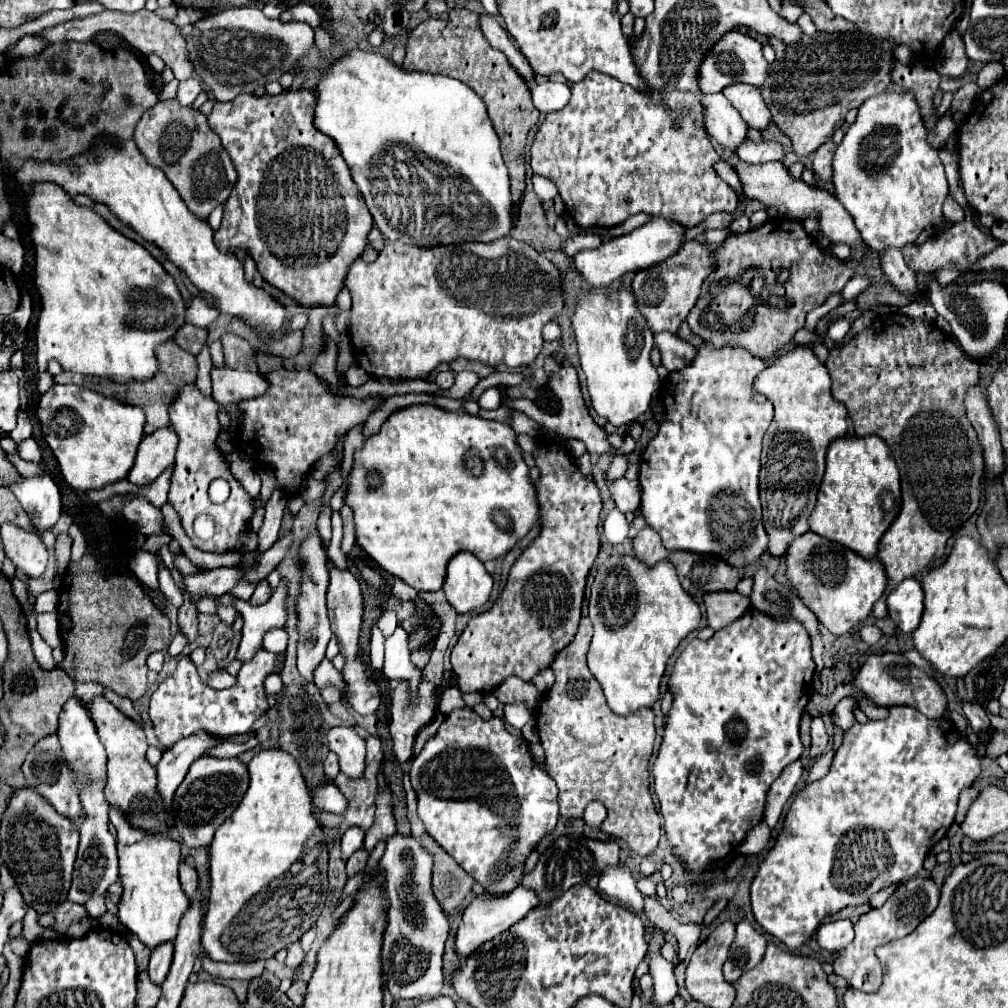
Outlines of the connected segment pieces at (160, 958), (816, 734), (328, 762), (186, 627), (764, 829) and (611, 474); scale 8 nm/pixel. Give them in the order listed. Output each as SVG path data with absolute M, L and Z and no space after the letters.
M173 941L157 945L151 951L149 973L151 973L151 981L155 981L157 985L163 983L163 977L167 977L167 969L171 967L171 957L173 957Z
M813 717L811 719L811 757L819 757L825 749L827 749L827 743L829 743L829 737L827 737L827 731L825 731L825 725L823 725L823 719L821 717Z
M329 753L329 755L327 755L327 759L323 761L323 767L325 767L325 775L327 775L329 779L333 779L333 777L339 773L339 761L337 761L335 753Z
M185 595L185 605L179 609L179 631L187 637L187 643L197 639L197 609L189 595Z
M765 821L757 823L755 827L751 827L743 839L743 843L737 847L739 853L743 855L753 855L753 853L761 853L767 843L769 843L769 835L771 835L771 829L767 827Z
M615 455L611 461L611 467L605 475L607 475L607 479L617 479L617 477L623 477L625 471L627 471L627 455Z

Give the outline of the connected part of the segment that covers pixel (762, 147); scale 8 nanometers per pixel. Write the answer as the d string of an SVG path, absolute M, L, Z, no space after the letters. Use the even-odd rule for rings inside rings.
M745 139L737 147L735 153L745 163L767 163L767 161L783 161L785 159L783 145L777 143L777 141L759 141L759 143L753 143L753 141Z

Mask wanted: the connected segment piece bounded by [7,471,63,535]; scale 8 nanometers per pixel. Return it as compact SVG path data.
M47 471L35 477L21 477L19 481L7 483L7 489L15 495L21 507L31 517L31 523L39 535L51 531L63 515L63 501L59 487Z

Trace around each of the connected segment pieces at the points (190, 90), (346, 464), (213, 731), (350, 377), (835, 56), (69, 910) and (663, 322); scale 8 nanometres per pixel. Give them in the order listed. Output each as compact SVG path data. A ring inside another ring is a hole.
M187 79L187 81L179 81L179 89L177 89L177 101L183 105L183 107L189 107L197 95L201 93L201 83L197 79Z
M357 425L353 427L347 437L345 437L345 459L343 459L343 477L349 475L349 469L351 469L351 463L353 463L353 453L363 445L365 437L363 437L363 425Z
M259 649L259 653L253 655L253 659L245 661L239 675L237 683L229 689L217 691L209 685L205 685L199 679L197 667L189 657L181 657L177 663L177 669L171 677L161 681L151 695L151 705L149 705L149 717L155 727L155 735L161 741L165 749L173 747L179 739L191 737L199 731L215 737L215 739L227 739L235 735L247 735L251 733L253 723L267 713L269 703L265 699L265 679L273 671L277 661L275 653L269 653L265 649Z
M353 363L353 365L347 369L345 379L347 379L351 385L361 385L363 381L367 381L367 379L369 379L369 375L367 375L363 369L359 369L359 365L355 365L355 363Z
M859 29L855 33L817 33L815 37L803 35L795 45L787 45L785 59L769 65L769 77L759 87L765 105L771 111L771 121L793 143L797 155L809 155L819 149L843 123L851 109L859 109L871 95L883 93L891 85L891 67L895 61L895 43L889 39L867 35Z
M63 901L61 907L57 907L53 911L53 917L55 917L55 921L53 921L53 925L49 929L59 933L59 935L65 935L67 927L71 923L77 923L81 917L87 917L87 913L85 913L83 905L77 905L77 903L71 903L71 901Z
M689 241L675 253L675 257L659 263L657 267L643 269L633 279L633 293L637 295L637 301L643 305L643 315L647 317L651 329L655 333L659 331L671 331L677 333L679 325L687 319L689 311L695 307L701 285L707 279L707 273L713 273L715 269L715 257L713 251L699 241Z

